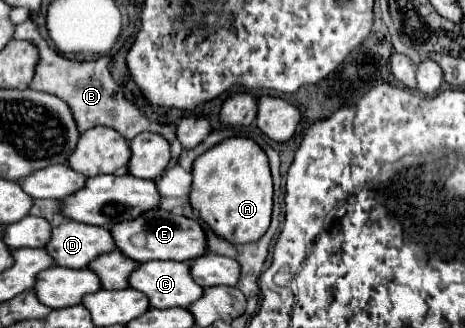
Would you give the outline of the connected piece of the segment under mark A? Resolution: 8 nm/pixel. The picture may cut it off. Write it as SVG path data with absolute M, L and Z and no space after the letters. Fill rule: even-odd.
M230 137L214 145L194 161L192 177L190 205L214 235L244 245L258 241L266 233L272 215L274 185L268 157L252 139Z

